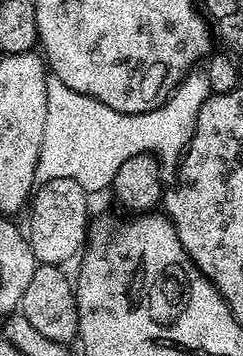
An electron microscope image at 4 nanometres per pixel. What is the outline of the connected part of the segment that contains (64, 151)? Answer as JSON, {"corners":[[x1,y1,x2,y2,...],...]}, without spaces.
{"corners":[[192,71,187,74,186,77,180,81,174,91,172,91,170,97,168,97,166,103,160,107,160,109,154,109,148,113,122,113,121,111,113,111,113,107,109,107,105,103,101,103,97,99,93,99,89,95,81,95,77,91,73,91,69,87,65,87,65,83,61,83,61,79,57,79,54,75,47,78,47,90,45,91,45,135,41,139,41,151,39,152,39,167,37,170,38,176,43,179,75,179,77,183,84,188,84,191,88,195,95,195,104,189,104,191,110,190,111,180,113,175,117,175,117,167,121,167,121,163,125,163,125,159,133,159,137,155,142,153,154,154,155,149,160,149,161,152,167,153,170,149,176,149,176,151,182,151,187,148,187,144,191,141,191,136,195,130,195,124,197,123,197,115,201,111,205,100,205,77,202,72]]}

